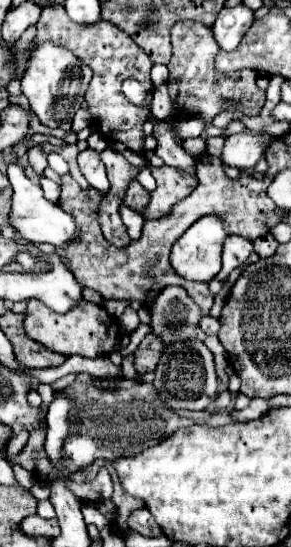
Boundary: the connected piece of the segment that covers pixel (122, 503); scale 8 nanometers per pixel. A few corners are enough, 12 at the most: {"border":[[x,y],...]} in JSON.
{"border":[[112,466],[112,500],[118,506],[116,526],[124,526],[132,510],[144,508],[140,498],[128,496]]}

